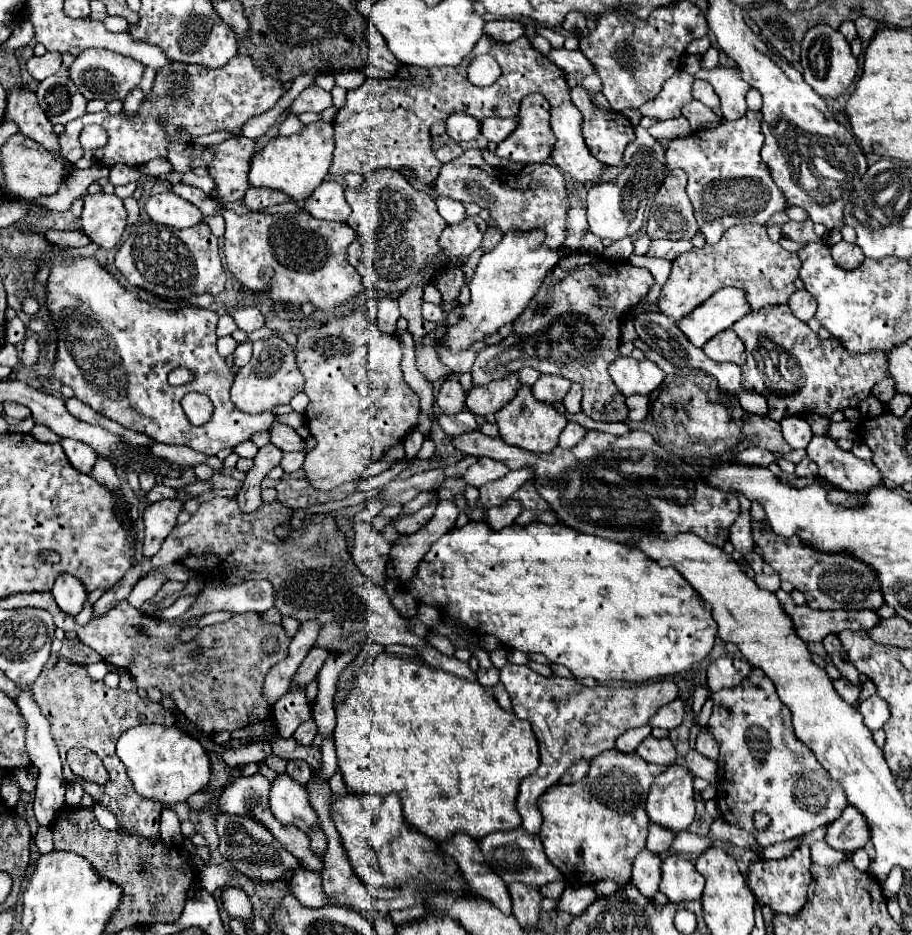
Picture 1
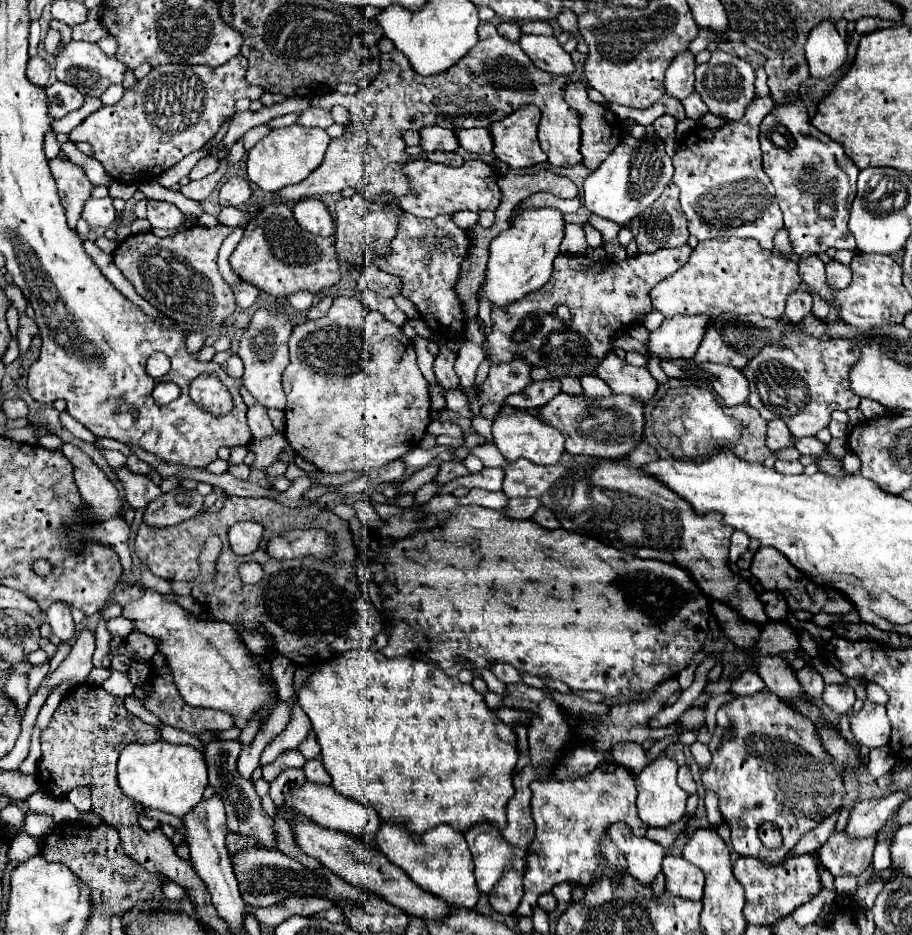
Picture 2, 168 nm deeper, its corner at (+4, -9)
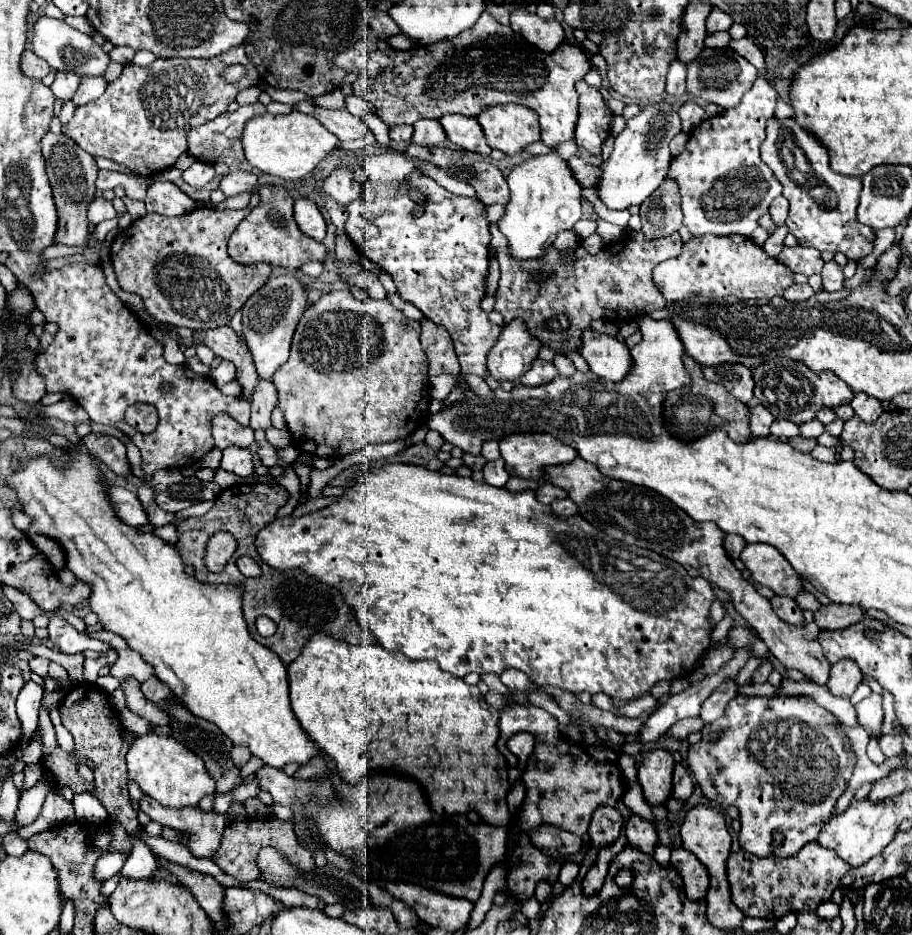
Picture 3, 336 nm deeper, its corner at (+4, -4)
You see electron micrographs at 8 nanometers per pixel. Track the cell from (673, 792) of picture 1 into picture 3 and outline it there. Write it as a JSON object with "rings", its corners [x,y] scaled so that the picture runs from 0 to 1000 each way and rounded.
{"rings":[[[729,801],[707,803],[701,812],[701,840],[705,844],[705,852],[712,861],[727,861],[734,855],[736,829],[738,829],[738,807]]]}

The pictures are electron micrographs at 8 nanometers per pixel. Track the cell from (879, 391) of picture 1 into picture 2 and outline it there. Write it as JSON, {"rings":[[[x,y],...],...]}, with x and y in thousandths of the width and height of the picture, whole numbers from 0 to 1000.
{"rings":[[[944,426],[944,432],[942,432],[942,439],[946,441],[946,445],[951,449],[962,449],[966,443],[959,443],[959,441],[966,441],[966,434],[959,430],[959,428],[953,428],[953,426]]]}

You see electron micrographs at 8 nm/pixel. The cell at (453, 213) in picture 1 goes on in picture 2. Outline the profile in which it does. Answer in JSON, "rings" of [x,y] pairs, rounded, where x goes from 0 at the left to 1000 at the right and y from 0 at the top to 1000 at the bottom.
{"rings":[[[501,227],[497,229],[497,235],[501,235],[501,242],[505,244],[516,244],[525,237],[525,229],[523,227]]]}

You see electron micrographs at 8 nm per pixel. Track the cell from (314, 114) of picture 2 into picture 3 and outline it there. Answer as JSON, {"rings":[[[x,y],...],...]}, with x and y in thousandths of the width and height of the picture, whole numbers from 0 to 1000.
{"rings":[[[345,114],[343,125],[348,125],[348,129],[359,136],[363,142],[367,142],[374,151],[378,149],[391,149],[398,147],[402,142],[402,134],[385,123],[378,117],[354,117],[354,114]]]}

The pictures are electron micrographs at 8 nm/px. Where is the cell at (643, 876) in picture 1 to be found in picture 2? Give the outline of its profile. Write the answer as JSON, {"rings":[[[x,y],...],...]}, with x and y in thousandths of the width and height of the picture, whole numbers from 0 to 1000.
{"rings":[[[672,881],[666,892],[685,913],[690,935],[694,935],[694,939],[703,945],[716,945],[718,937],[725,933],[729,907],[707,894],[696,894],[690,886],[685,886],[685,881]]]}

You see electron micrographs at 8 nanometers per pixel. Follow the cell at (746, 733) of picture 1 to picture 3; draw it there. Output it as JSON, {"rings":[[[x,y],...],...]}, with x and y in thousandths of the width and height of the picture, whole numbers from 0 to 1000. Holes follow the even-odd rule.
{"rings":[[[813,745],[799,752],[793,767],[784,773],[771,778],[771,788],[766,795],[755,799],[755,827],[769,842],[771,850],[788,861],[806,861],[810,865],[810,904],[815,910],[830,917],[867,917],[883,902],[894,899],[900,884],[909,878],[916,857],[929,844],[931,831],[938,820],[938,805],[924,782],[916,775],[918,769],[900,758],[889,745]],[[856,750],[885,750],[885,754],[861,754]],[[784,782],[788,788],[782,790]],[[848,889],[859,891],[861,899],[854,906],[848,906]]]}

